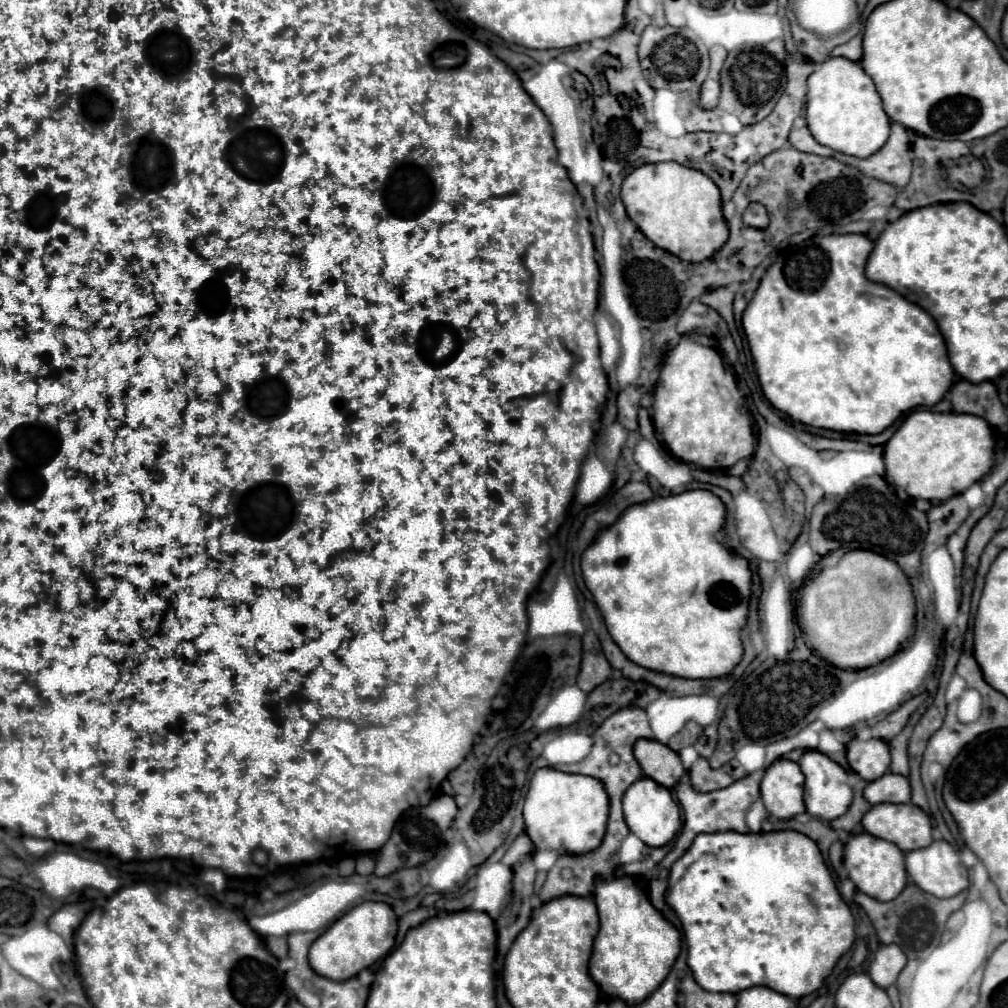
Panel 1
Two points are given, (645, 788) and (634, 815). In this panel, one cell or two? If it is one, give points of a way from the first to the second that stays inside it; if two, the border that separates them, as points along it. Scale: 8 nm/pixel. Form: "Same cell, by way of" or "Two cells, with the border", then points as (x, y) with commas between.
Same cell, by way of (647, 805)

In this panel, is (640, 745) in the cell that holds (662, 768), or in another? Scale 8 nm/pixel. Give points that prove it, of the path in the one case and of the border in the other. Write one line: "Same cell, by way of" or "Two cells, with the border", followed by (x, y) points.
Same cell, by way of (654, 755)

